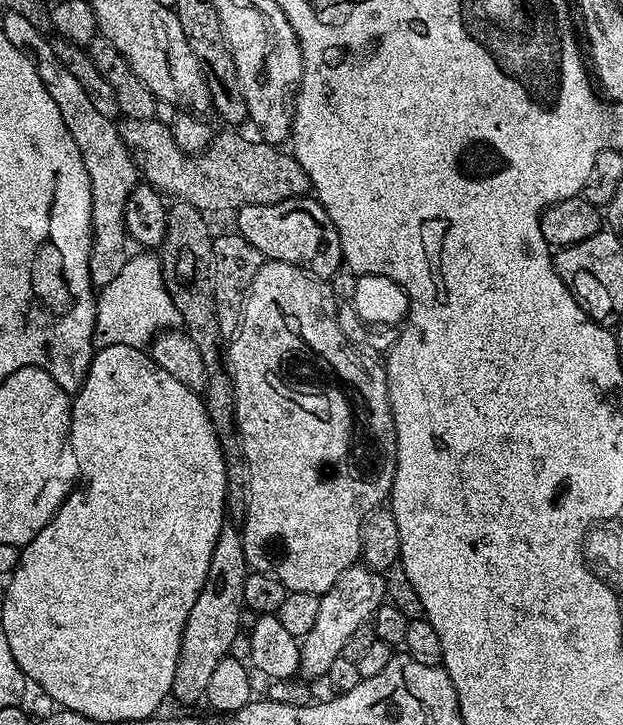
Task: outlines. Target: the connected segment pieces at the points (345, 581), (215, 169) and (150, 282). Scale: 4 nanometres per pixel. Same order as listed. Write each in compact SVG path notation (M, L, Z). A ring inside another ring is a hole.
M357 562L336 579L334 586L319 597L318 618L313 629L305 634L300 644L300 672L308 676L323 677L330 670L330 662L344 655L346 641L358 626L369 623L372 615L385 603L384 577L373 568Z
M124 118L119 121L118 127L124 145L138 161L143 179L173 201L184 201L203 214L231 213L247 204L286 202L309 191L306 170L302 170L291 151L284 149L283 152L283 147L259 139L247 140L236 130L224 130L228 132L221 136L219 133L206 151L187 156L174 142L171 127L163 124L162 120Z
M140 250L129 255L126 266L114 277L114 282L103 285L96 297L96 329L92 335L96 348L106 346L151 345L161 332L175 329L181 323L180 314L167 290L159 255Z

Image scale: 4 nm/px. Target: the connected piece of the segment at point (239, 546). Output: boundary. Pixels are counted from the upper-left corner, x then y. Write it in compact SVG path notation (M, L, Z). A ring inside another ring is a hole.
M225 526L218 534L214 554L210 554L210 570L206 574L206 583L198 594L186 626L180 633L180 653L174 670L171 699L192 704L195 700L205 699L204 691L210 686L210 678L225 656L233 651L232 643L240 632L240 615L245 615L242 586L246 582L250 569L244 553L244 537L239 527Z

